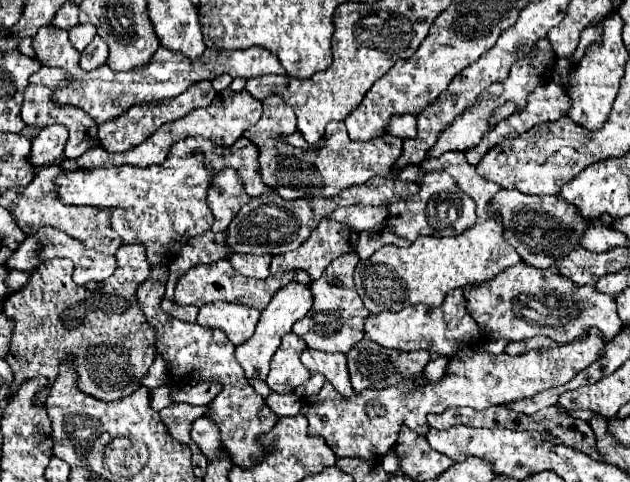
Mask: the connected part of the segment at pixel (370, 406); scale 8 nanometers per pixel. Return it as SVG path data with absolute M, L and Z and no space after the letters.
M590 328L584 338L574 340L572 344L558 348L528 350L520 356L494 356L486 350L478 352L476 346L464 346L452 358L448 358L446 374L438 382L418 386L416 378L406 378L400 384L382 390L354 392L350 398L338 396L334 386L330 382L324 382L318 394L302 398L300 414L304 414L310 422L308 434L322 436L336 456L380 462L386 452L396 444L396 438L404 424L420 436L426 436L430 430L430 424L426 422L428 414L440 414L448 408L458 406L482 410L510 400L528 398L542 390L566 384L592 362L600 360L604 356L604 348L606 340L598 328Z

